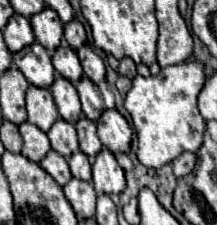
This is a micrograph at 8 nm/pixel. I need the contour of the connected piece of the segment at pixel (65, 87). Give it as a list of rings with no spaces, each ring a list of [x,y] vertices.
[[[57,75],[55,81],[53,81],[53,85],[51,85],[51,93],[53,93],[55,105],[59,109],[59,115],[65,121],[75,123],[83,115],[77,89],[75,89],[75,85],[71,85],[71,81],[67,81],[65,77]]]

